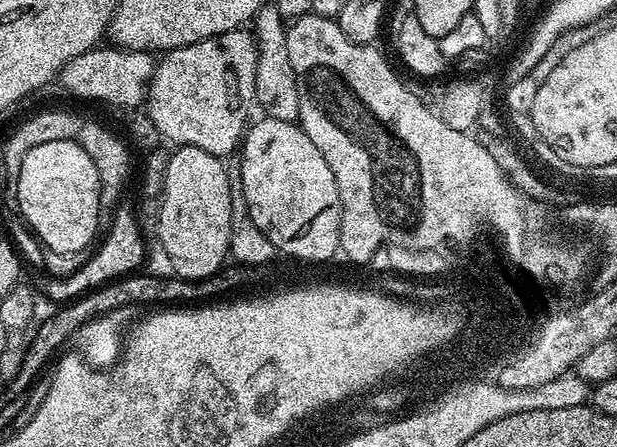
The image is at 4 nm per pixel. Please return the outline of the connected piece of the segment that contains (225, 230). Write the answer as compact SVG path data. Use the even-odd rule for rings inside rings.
M177 146L170 153L156 237L161 238L176 277L210 278L226 265L231 240L231 175L225 171L225 165L211 152L194 146Z

